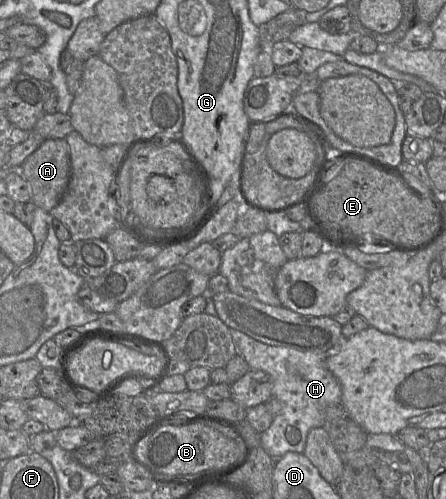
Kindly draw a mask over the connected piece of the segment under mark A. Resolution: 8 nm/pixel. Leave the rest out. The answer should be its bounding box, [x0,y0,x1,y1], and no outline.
[19,139,70,212]

